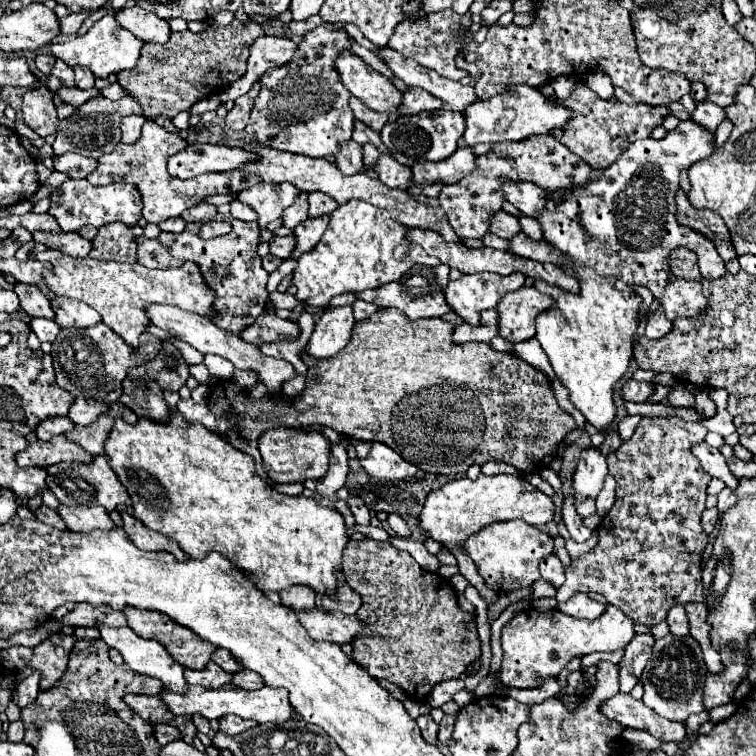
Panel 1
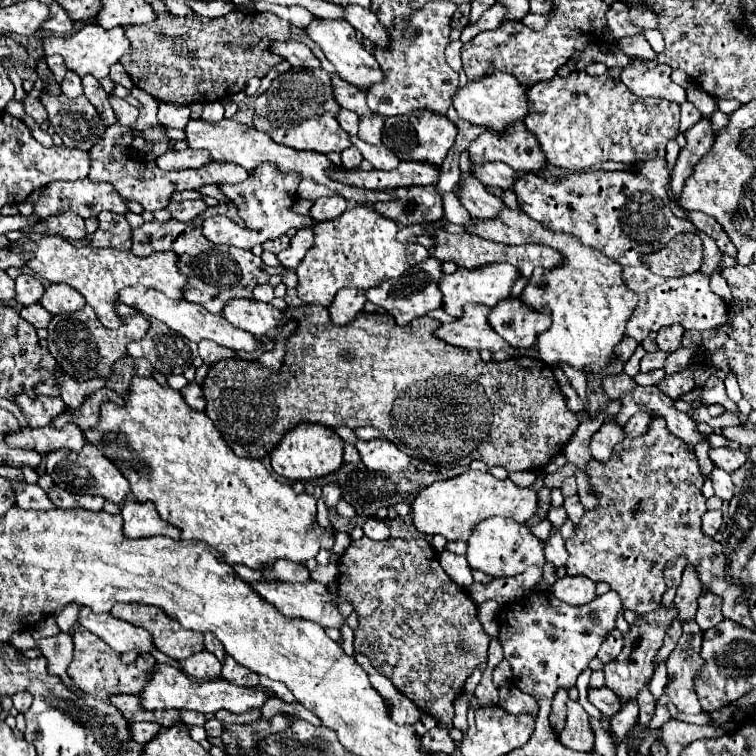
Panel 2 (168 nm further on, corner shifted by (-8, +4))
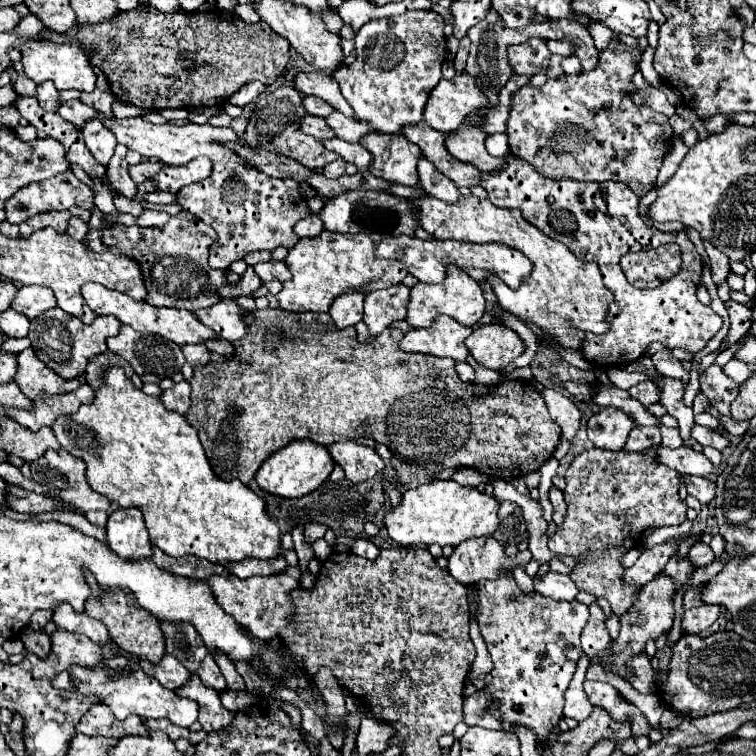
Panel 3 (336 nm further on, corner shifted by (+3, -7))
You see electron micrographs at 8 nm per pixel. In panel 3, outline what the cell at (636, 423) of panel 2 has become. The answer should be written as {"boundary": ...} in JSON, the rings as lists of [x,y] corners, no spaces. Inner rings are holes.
{"boundary":[[[634,426],[632,432],[628,434],[628,442],[626,442],[626,450],[630,452],[642,452],[646,448],[652,448],[660,444],[660,430],[658,428],[638,428]]]}

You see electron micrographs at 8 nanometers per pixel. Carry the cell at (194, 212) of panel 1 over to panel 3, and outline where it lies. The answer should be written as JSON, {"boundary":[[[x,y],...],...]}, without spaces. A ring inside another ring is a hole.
{"boundary":[[[146,210],[142,216],[136,218],[136,224],[138,226],[164,226],[172,216],[168,212],[162,212],[162,210]]]}

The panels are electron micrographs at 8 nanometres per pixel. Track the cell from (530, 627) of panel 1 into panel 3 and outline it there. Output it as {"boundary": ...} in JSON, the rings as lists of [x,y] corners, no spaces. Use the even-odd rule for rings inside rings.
{"boundary":[[[500,576],[498,580],[484,580],[478,584],[478,626],[492,658],[492,682],[484,688],[486,698],[464,700],[464,722],[470,726],[482,726],[492,730],[512,730],[512,724],[524,724],[536,732],[538,742],[558,724],[564,708],[564,692],[574,676],[576,664],[582,656],[580,634],[590,618],[590,610],[580,602],[548,600],[540,594],[522,594],[516,588],[512,576]]]}

